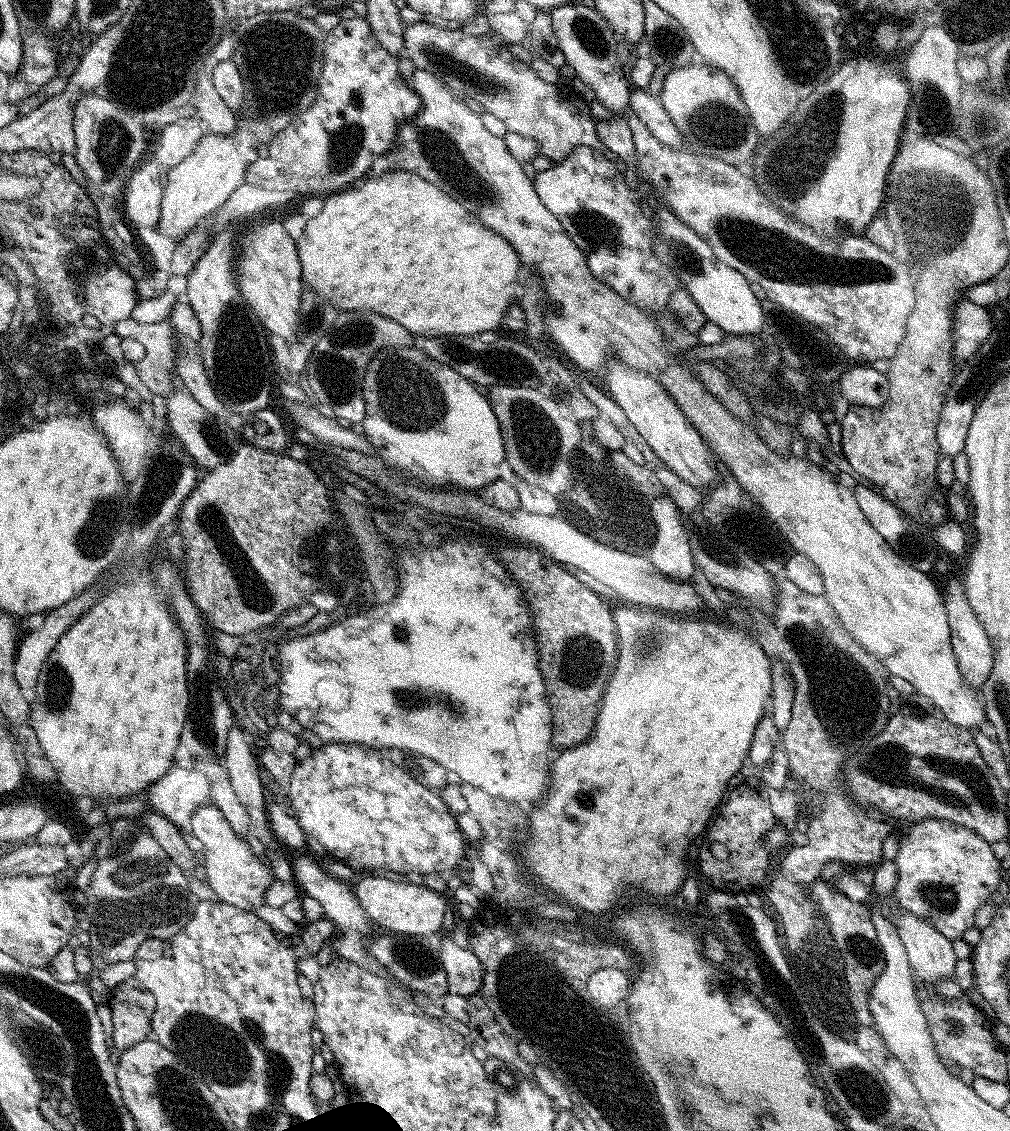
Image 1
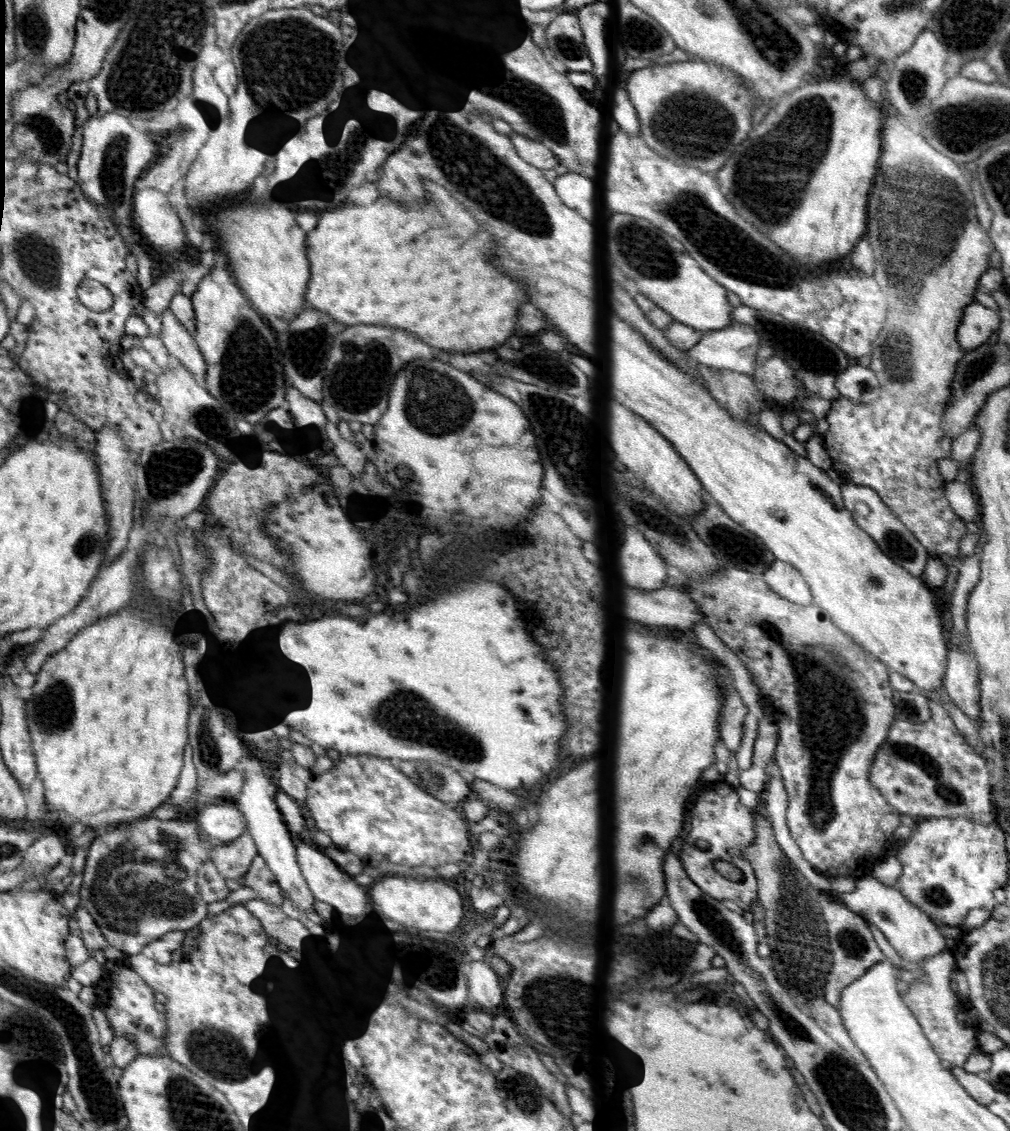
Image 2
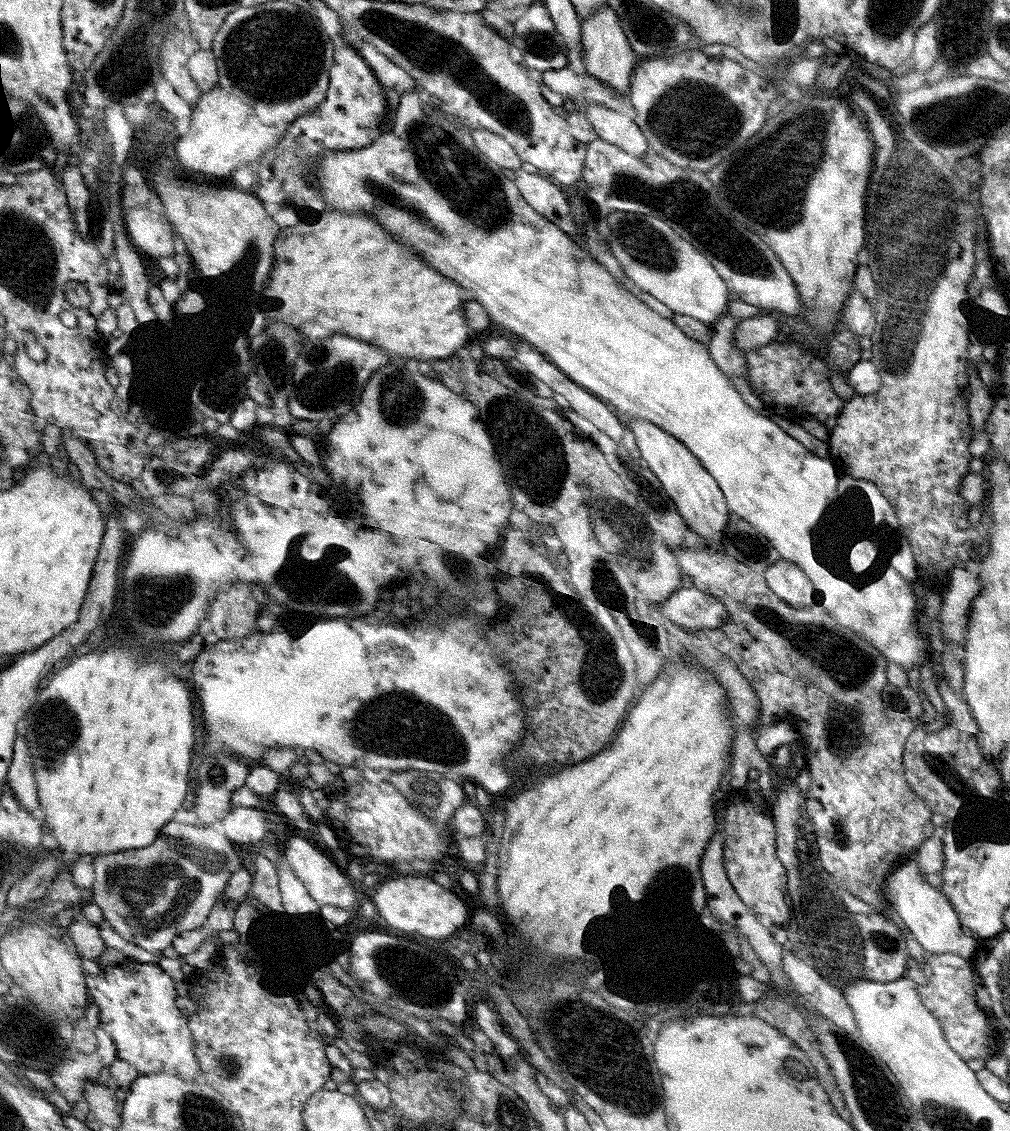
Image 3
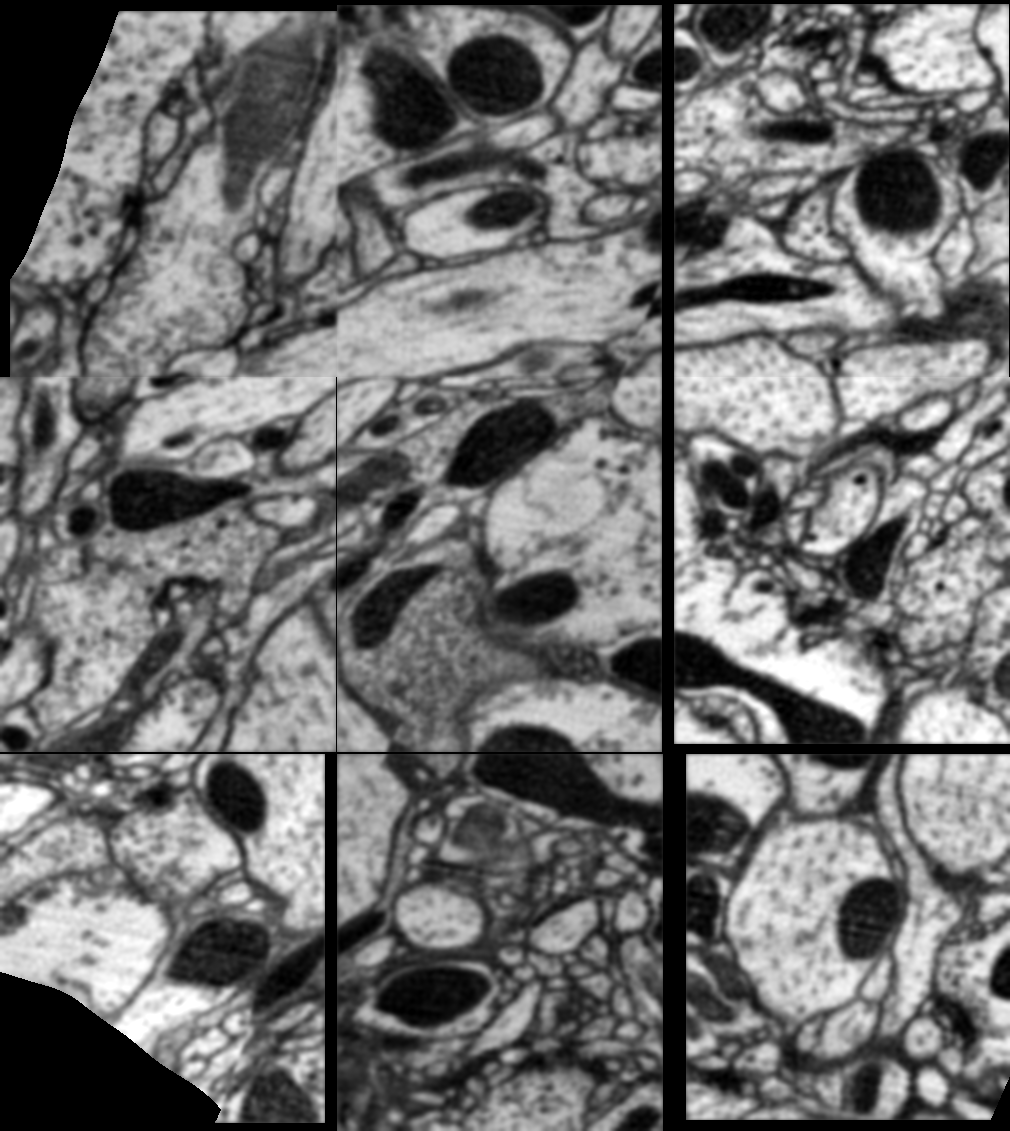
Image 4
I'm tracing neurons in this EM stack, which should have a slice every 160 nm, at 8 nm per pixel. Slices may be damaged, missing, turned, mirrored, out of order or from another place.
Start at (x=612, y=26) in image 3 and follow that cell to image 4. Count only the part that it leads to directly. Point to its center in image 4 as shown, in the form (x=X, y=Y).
(x=582, y=97)

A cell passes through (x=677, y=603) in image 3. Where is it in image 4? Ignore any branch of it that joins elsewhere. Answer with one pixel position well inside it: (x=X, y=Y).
(x=283, y=511)

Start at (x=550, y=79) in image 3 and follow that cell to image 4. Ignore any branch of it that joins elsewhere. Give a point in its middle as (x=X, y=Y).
(x=624, y=97)

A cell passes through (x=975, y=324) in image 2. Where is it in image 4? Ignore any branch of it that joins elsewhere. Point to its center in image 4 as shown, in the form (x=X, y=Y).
(x=162, y=132)

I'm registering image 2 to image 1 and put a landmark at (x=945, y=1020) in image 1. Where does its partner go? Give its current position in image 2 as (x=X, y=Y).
(x=932, y=1020)

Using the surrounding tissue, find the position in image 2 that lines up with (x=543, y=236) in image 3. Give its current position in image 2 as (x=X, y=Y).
(x=583, y=240)

